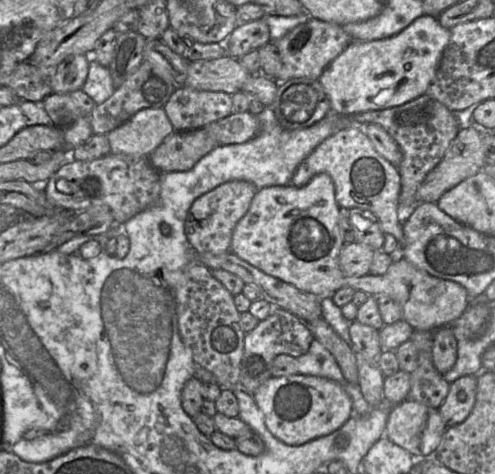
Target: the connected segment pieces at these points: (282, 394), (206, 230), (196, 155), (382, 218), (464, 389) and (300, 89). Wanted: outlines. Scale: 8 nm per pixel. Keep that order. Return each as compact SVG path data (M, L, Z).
M301 374L270 377L252 395L264 414L267 429L274 437L292 446L338 430L353 415L352 400L343 386L323 377Z
M229 181L198 197L188 210L184 232L195 253L221 255L230 251L233 230L248 211L258 189L246 181Z
M204 128L174 131L148 159L160 173L183 172L190 170L216 146L217 142Z
M363 127L342 129L326 138L297 167L291 185L301 188L317 174L328 174L335 186L335 201L341 209L359 208L371 212L384 234L400 234L399 205L401 179L397 167L377 153Z
M463 376L450 383L447 397L438 408L438 411L447 427L462 423L471 413L477 394L477 376Z
M308 78L279 83L271 108L285 130L310 127L331 113L330 101L321 84Z

